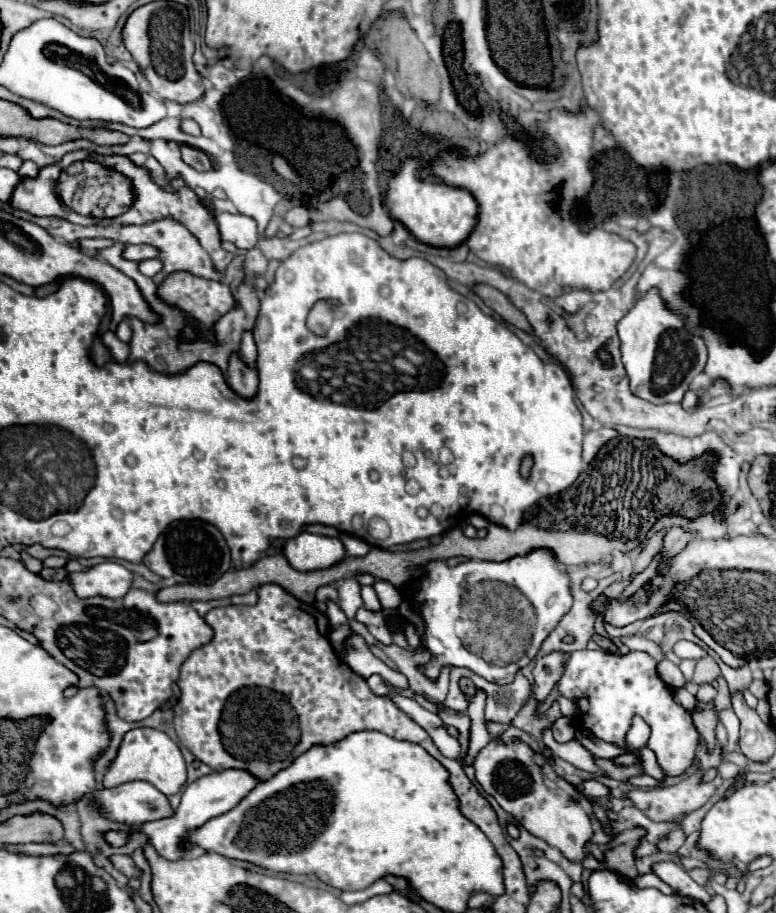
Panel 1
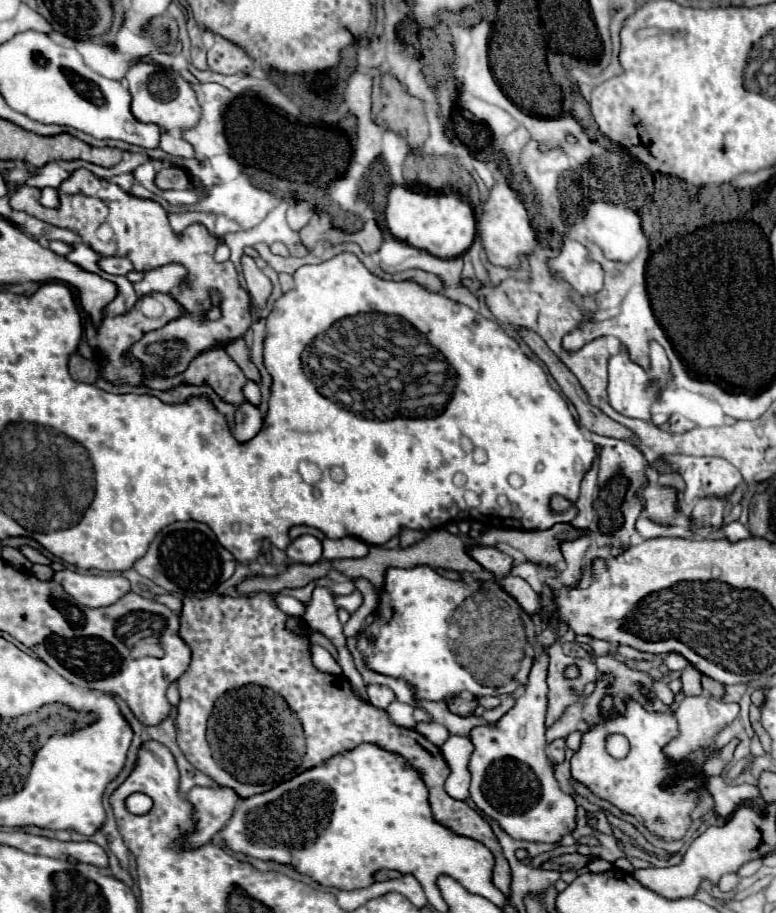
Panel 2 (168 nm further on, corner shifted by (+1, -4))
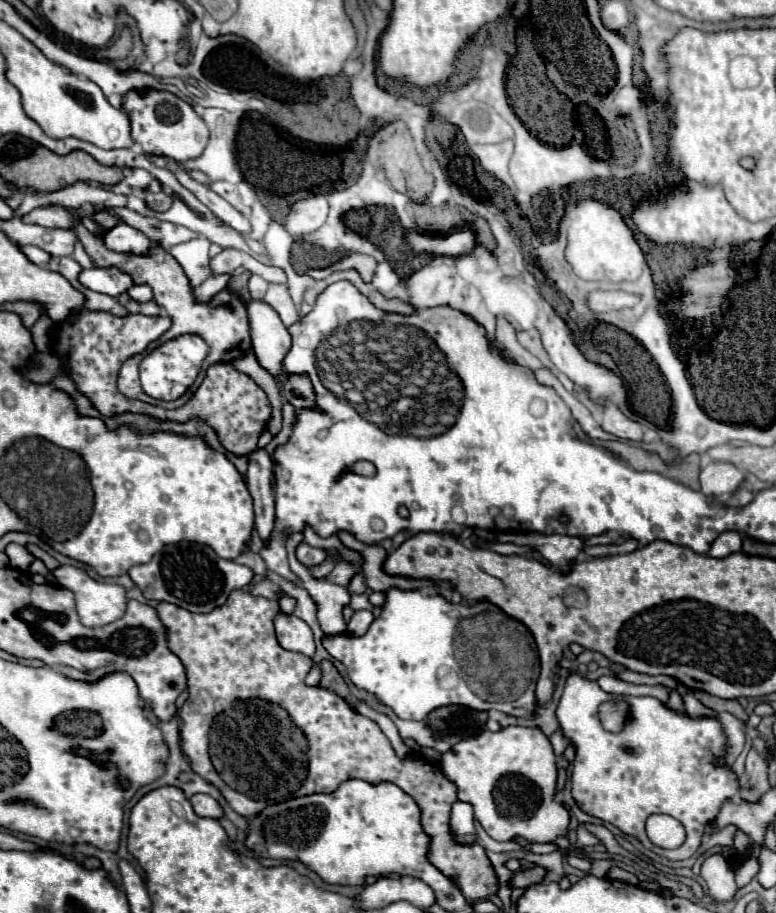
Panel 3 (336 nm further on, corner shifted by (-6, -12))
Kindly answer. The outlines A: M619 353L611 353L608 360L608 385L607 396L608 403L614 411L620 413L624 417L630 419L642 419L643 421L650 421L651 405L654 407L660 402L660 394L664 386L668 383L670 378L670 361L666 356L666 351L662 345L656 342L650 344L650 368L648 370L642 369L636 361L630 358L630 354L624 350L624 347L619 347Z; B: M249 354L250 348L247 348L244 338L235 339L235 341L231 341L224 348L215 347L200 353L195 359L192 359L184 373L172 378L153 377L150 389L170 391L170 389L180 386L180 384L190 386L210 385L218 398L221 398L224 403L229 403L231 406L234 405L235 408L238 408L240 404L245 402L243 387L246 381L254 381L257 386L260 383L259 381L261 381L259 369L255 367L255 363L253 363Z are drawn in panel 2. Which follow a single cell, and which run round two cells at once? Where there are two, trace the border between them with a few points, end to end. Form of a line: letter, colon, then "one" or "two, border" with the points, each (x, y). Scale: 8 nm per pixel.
A: one
B: two, border (224, 347), (226, 354), (248, 379)

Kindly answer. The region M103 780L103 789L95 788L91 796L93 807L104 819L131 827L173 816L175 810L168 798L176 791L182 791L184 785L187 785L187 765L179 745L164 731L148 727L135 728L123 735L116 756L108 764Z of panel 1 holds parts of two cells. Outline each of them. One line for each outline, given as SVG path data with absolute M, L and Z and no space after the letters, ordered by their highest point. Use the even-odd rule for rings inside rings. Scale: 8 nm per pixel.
M148 727L135 728L123 735L116 756L108 764L103 780L106 788L120 786L129 781L144 780L171 797L187 785L187 765L179 745L164 731Z
M144 780L129 781L111 788L95 788L91 796L93 807L100 816L113 823L120 823L129 827L173 816L175 810L170 805L171 802L168 798L162 791L156 789L152 783Z

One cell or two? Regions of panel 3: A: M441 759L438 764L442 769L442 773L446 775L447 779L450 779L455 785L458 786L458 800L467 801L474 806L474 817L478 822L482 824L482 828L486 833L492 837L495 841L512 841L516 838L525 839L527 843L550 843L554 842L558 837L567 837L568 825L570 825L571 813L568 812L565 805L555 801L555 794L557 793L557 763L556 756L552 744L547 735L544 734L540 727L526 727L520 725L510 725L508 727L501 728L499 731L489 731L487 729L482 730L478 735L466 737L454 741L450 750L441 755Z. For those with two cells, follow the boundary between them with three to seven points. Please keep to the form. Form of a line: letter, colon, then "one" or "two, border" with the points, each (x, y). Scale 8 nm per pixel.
A: one

